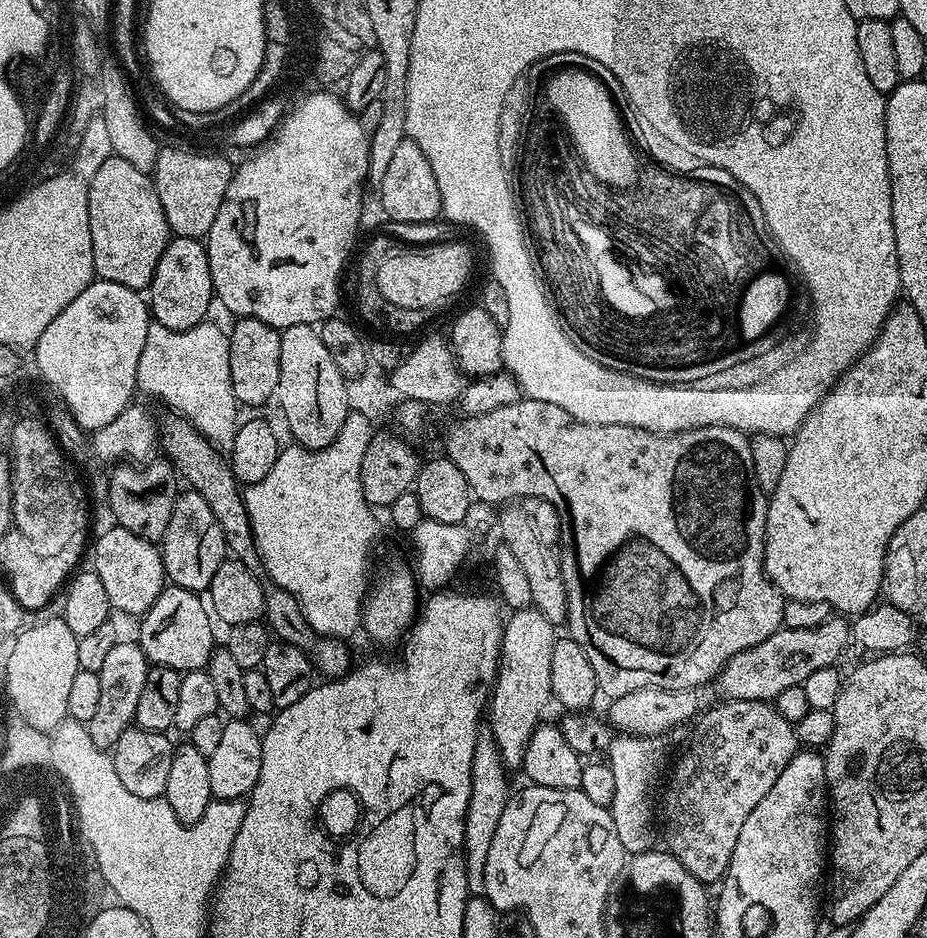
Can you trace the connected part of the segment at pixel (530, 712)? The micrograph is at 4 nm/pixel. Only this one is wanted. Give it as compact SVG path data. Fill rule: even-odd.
M535 610L513 611L507 617L504 625L504 640L500 643L500 667L496 669L496 683L492 686L490 697L490 709L486 718L486 724L490 729L492 741L504 763L505 769L519 769L524 762L526 746L534 734L534 730L540 727L544 711L552 700L552 687L550 686L550 665L554 655L554 642L558 638L557 625L551 624L541 612Z

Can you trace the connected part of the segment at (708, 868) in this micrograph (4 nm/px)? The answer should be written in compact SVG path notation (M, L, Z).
M724 700L717 708L706 712L695 721L696 729L672 768L672 777L668 780L660 808L664 811L667 851L676 855L691 876L701 880L705 886L712 886L712 883L723 881L738 834L742 834L742 825L746 818L750 818L754 806L770 794L770 786L774 786L778 774L782 774L784 767L795 758L798 741L794 725L786 722L775 706L763 700Z

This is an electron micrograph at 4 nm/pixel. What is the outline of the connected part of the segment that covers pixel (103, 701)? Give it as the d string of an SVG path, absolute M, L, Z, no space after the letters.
M121 639L120 643L110 650L100 671L102 682L102 695L98 701L98 707L94 718L90 718L88 733L94 738L97 748L111 749L122 738L127 728L133 727L138 710L138 698L142 694L142 686L146 686L146 674L149 670L148 660L144 651L140 649L139 643Z

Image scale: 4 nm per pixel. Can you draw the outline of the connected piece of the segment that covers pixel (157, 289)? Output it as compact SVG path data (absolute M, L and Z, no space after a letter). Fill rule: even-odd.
M173 235L158 266L150 285L150 316L155 323L166 326L166 330L190 330L205 323L208 307L214 304L210 262L205 241L200 238L186 238Z

